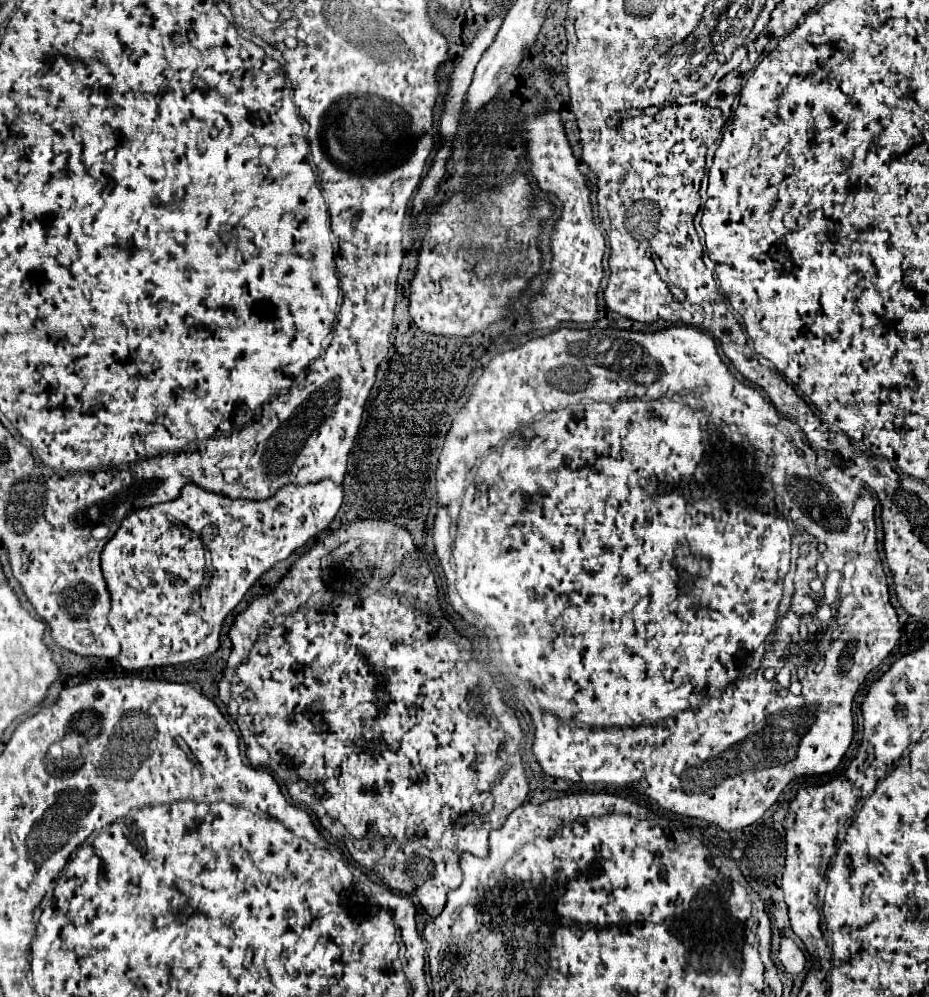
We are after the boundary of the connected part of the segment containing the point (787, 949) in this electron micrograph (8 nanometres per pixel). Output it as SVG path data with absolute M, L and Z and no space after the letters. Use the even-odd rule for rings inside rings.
M781 937L781 941L779 941L777 959L785 967L785 971L791 975L801 973L805 969L805 953L787 937Z

